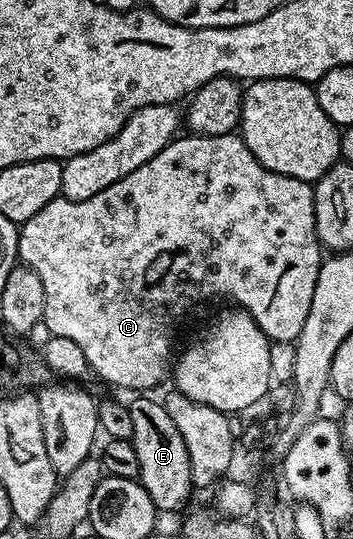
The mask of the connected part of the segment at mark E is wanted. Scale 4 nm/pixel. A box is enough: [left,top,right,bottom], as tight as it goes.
[128,397,194,512]

